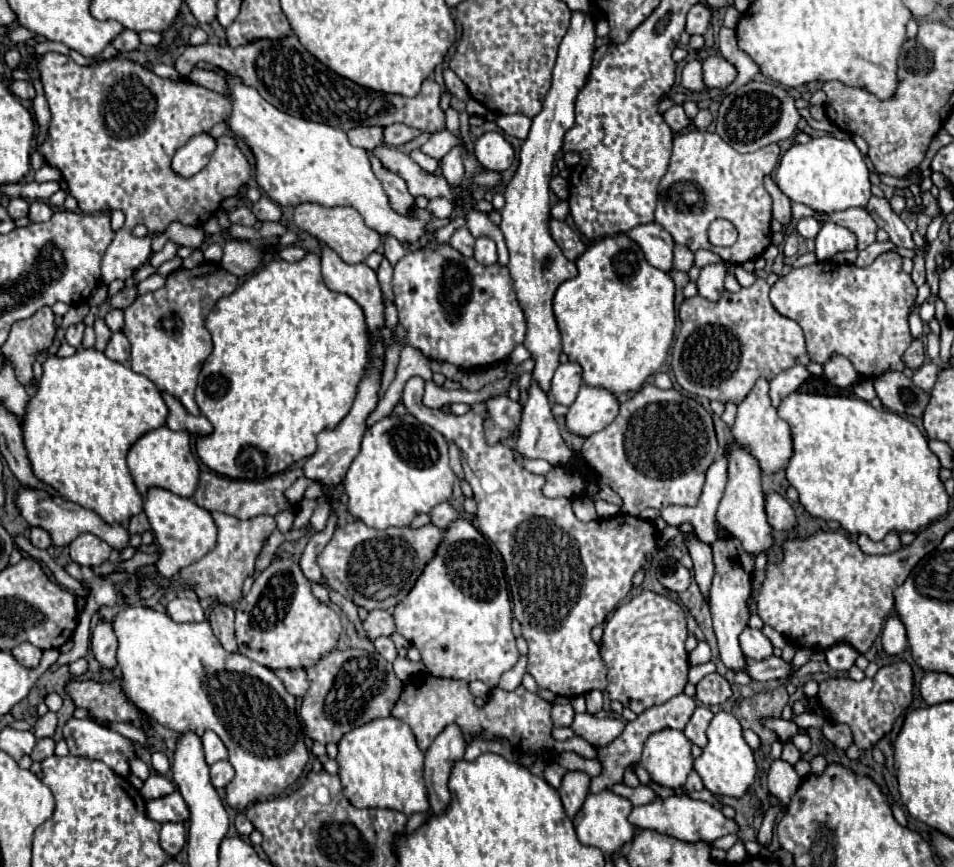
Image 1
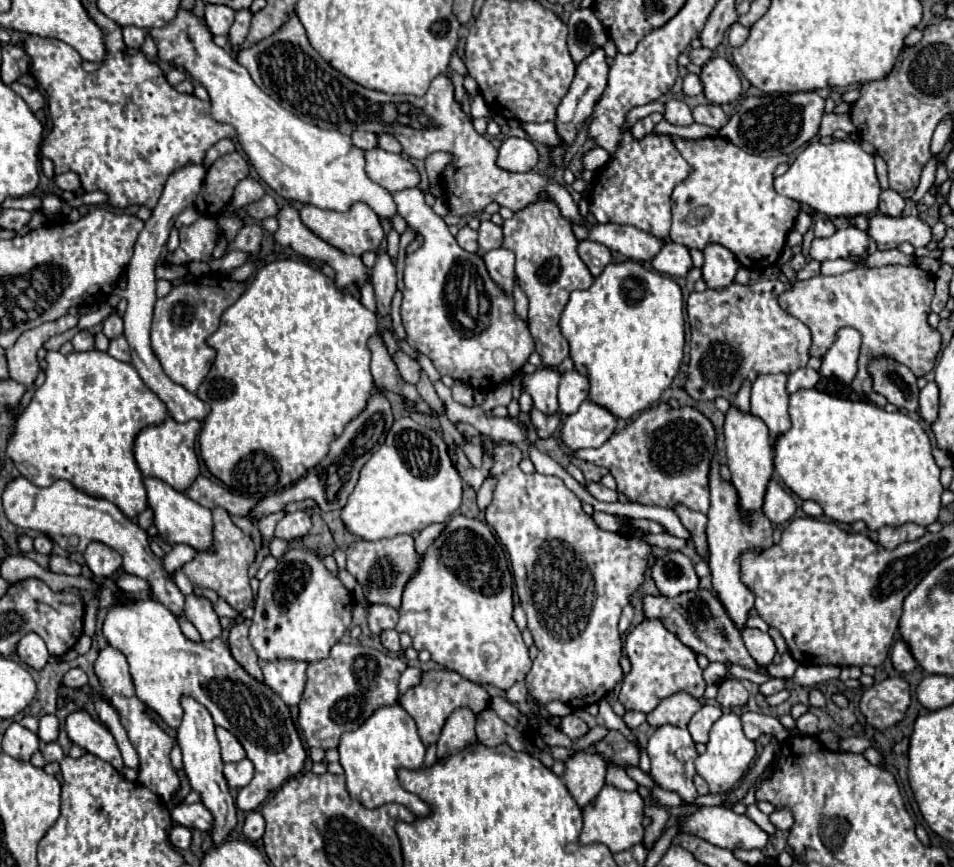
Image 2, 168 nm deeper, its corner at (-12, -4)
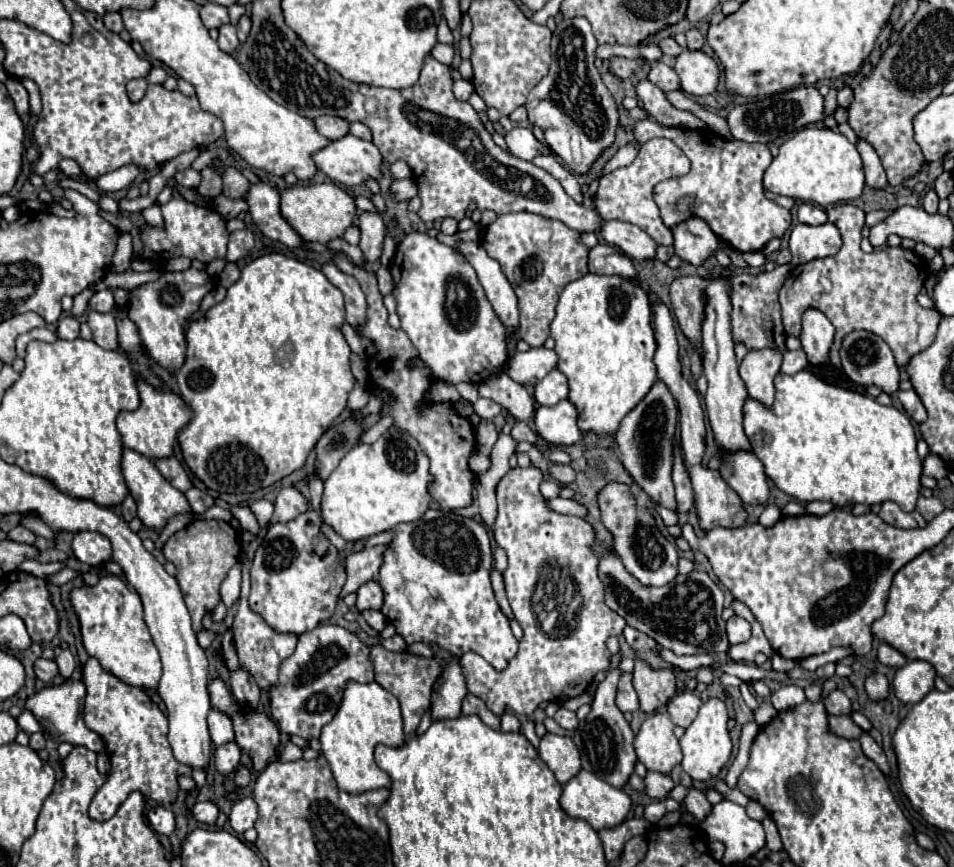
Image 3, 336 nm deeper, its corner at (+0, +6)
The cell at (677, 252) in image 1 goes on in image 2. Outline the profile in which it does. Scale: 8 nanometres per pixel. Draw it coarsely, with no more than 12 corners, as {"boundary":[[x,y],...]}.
{"boundary":[[665,242],[651,260],[655,270],[687,276],[693,268],[689,250]]}

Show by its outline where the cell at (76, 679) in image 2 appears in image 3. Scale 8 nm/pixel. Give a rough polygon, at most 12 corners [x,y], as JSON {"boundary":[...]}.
{"boundary":[[37,658],[35,676],[45,684],[59,674],[53,660]]}

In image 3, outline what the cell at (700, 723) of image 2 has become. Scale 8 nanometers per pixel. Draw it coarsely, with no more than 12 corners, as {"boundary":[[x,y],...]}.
{"boundary":[[695,692],[667,702],[669,720],[687,728],[701,708]]}

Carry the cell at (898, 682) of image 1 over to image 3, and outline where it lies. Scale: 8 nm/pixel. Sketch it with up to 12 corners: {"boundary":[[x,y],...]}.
{"boundary":[[883,674],[865,680],[871,700],[883,700],[889,692],[889,682]]}

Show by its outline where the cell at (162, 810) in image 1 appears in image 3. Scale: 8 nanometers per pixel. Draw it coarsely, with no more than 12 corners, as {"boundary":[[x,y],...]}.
{"boundary":[[197,802],[193,818],[213,826],[219,808],[213,802]]}

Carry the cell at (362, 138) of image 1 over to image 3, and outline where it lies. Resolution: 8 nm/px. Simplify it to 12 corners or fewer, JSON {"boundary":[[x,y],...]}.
{"boundary":[[335,116],[313,120],[317,132],[339,140],[349,132],[349,122]]}

